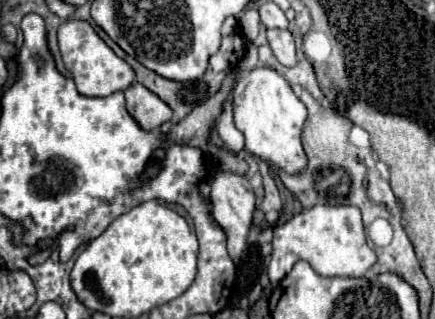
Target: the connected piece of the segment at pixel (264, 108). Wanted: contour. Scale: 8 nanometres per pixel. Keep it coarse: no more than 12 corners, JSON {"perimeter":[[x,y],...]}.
{"perimeter":[[260,66],[232,90],[246,150],[304,172],[306,106]]}

